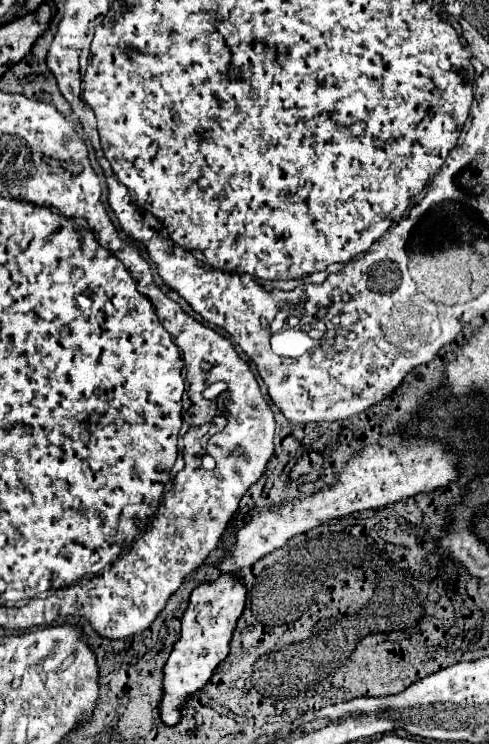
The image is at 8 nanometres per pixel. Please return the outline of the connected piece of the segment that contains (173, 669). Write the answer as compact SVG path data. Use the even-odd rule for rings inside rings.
M221 572L217 580L197 586L191 594L189 606L181 620L181 638L175 642L173 652L163 668L163 698L159 702L161 722L175 726L181 720L181 708L193 698L213 676L215 668L229 654L229 642L233 628L243 614L247 588L235 574Z

